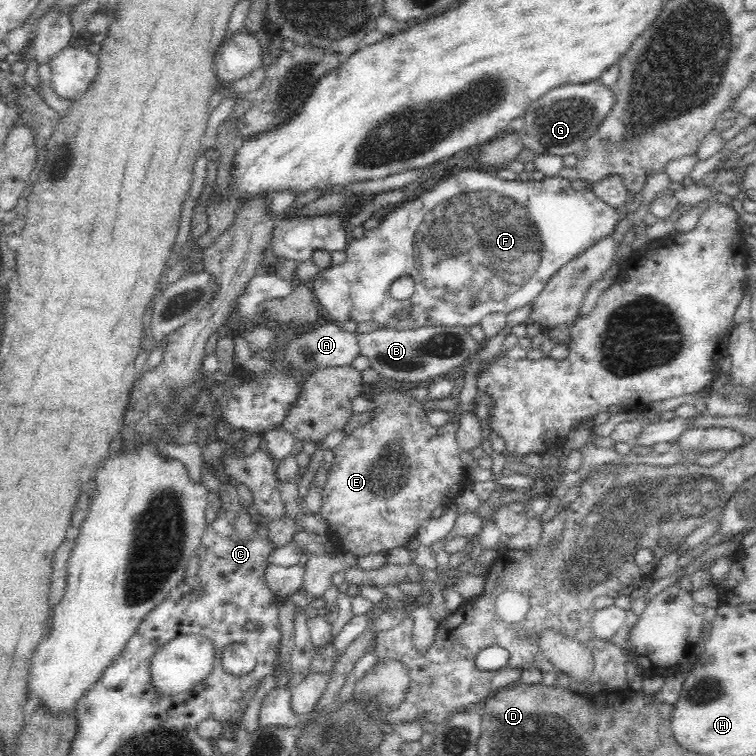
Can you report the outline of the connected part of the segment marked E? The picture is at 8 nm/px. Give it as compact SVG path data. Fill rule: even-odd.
M400 386L398 390L388 388L374 394L374 420L350 432L333 449L334 460L321 488L318 513L326 520L327 535L333 541L342 542L342 548L356 557L373 553L386 555L394 548L405 546L416 537L418 527L434 508L454 503L469 478L469 470L458 457L461 449L456 442L456 424L430 425L424 407L406 392L408 388Z

